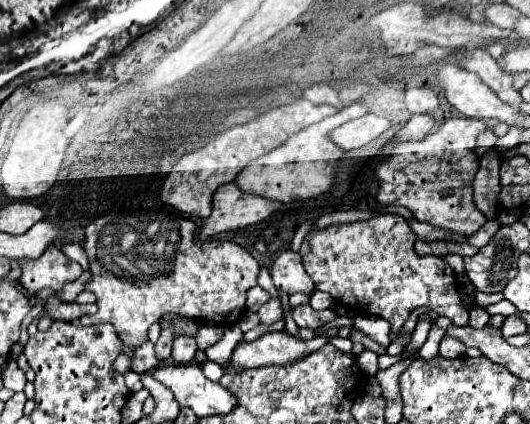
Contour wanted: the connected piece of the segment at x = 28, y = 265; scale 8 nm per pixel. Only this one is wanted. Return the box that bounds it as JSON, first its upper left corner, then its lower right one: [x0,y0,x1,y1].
[17,245,83,293]

